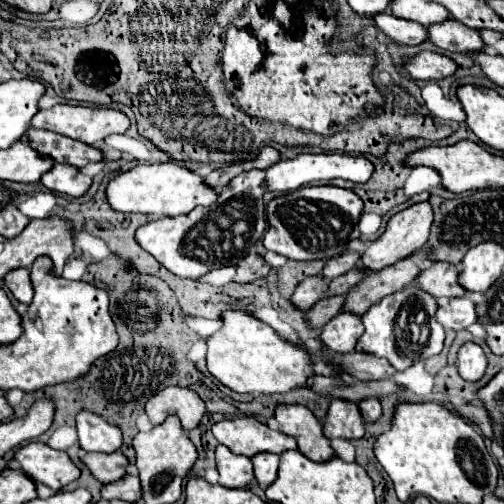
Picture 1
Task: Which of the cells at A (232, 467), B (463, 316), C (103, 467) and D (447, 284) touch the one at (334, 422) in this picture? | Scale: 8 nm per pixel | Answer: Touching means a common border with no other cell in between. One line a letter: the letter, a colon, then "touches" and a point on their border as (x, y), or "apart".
A: apart
B: apart
C: apart
D: apart

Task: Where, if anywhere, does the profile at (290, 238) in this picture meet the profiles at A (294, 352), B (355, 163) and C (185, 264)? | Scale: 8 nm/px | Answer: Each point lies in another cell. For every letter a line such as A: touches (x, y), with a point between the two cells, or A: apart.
A: apart
B: touches (298, 188)
C: touches (266, 221)

